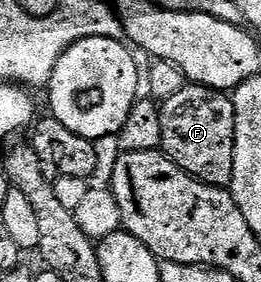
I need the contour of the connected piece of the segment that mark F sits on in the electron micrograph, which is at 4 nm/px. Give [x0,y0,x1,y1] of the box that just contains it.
[160,85,235,188]

